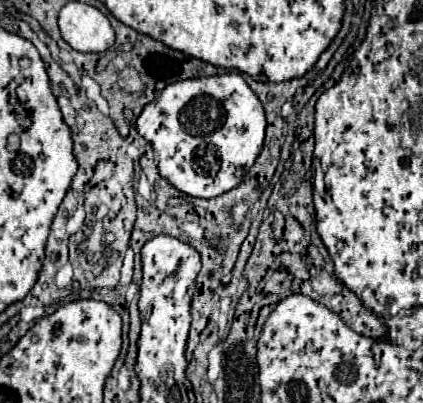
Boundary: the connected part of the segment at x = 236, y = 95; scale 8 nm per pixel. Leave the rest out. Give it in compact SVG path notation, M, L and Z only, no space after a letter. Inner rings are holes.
M228 72L222 76L190 78L190 80L168 84L168 88L164 88L164 92L160 94L160 100L148 104L142 110L136 124L138 124L138 132L148 142L152 142L152 148L158 152L160 174L176 190L196 198L214 198L238 186L244 178L246 168L254 164L256 156L262 150L266 116L264 116L262 102L246 84L246 80L236 72Z

